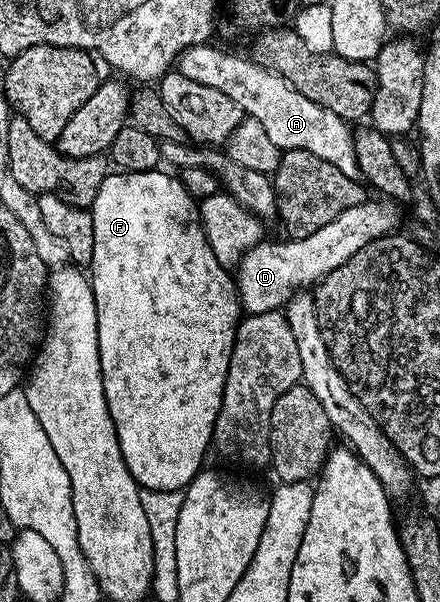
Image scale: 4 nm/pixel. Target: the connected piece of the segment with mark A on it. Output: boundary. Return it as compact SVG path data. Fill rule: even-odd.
M200 43L181 52L176 60L176 70L183 77L191 77L191 81L199 81L199 85L211 85L211 89L219 89L245 110L246 116L256 119L263 125L264 132L271 142L282 152L306 151L315 153L323 161L331 161L349 179L362 178L361 167L357 163L358 144L353 144L353 135L349 132L350 124L340 119L331 109L323 109L323 105L315 105L291 81L287 81L279 73L268 71L265 67L254 63L252 58L241 55L228 55L221 47L213 47L209 43Z

